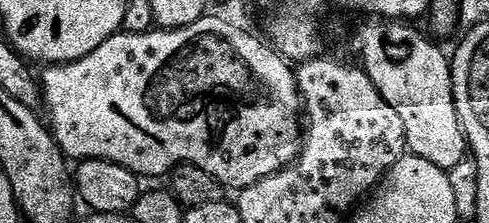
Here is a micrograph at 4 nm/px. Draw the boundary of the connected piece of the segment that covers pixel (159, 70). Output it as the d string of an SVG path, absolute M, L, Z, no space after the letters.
M212 17L199 18L194 24L177 30L154 28L149 34L121 32L106 40L106 44L94 48L94 52L90 52L90 56L82 60L49 65L45 69L48 71L42 76L39 75L38 85L42 91L42 102L46 110L48 106L47 121L50 123L52 137L56 139L56 145L63 152L65 159L76 158L75 160L80 162L90 160L113 162L145 179L156 178L159 174L171 175L178 166L197 166L202 168L202 172L210 172L210 176L214 176L224 187L232 189L233 186L233 191L236 192L254 185L261 178L269 178L272 174L277 174L285 166L292 165L299 158L302 145L302 103L300 89L296 87L293 67L289 65L284 55L273 49L267 41L259 42L254 35L247 34L242 27L235 26L224 18Z

